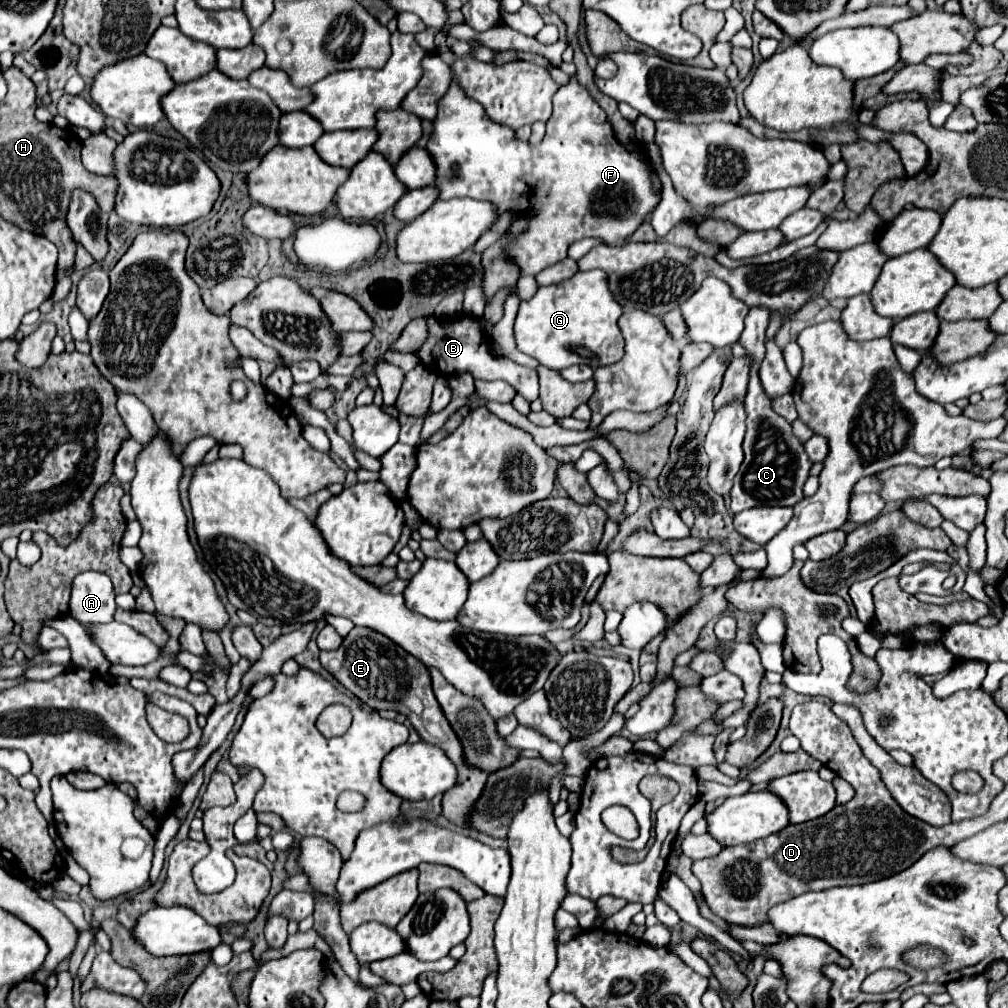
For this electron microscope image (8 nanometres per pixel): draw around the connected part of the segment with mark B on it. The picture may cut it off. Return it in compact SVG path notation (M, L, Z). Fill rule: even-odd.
M429 316L429 338L417 350L417 356L419 356L421 364L425 364L437 372L443 372L447 376L451 376L455 372L471 372L473 378L479 378L479 380L505 380L505 382L509 382L517 390L517 394L521 394L529 402L537 400L537 396L539 396L537 372L533 368L521 366L513 360L495 356L491 340L483 336L479 322L459 324L459 320L455 320L453 324L449 324L449 322L441 324L433 316Z

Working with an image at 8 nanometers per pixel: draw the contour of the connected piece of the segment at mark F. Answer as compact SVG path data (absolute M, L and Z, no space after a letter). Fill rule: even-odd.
M575 74L555 92L553 114L547 120L547 134L539 144L519 140L517 132L509 130L509 126L493 122L485 114L485 108L477 100L469 98L455 80L451 80L451 86L439 100L439 112L433 120L427 152L437 168L433 186L439 190L439 200L485 200L497 208L497 218L511 212L511 222L517 222L531 212L525 230L503 246L503 256L519 268L521 276L535 276L537 272L561 262L567 256L569 244L575 240L599 238L607 246L623 246L661 200L661 192L655 190L651 182L651 176L657 174L653 162L647 154L631 152L615 138L605 112L593 102L587 88L577 82Z

